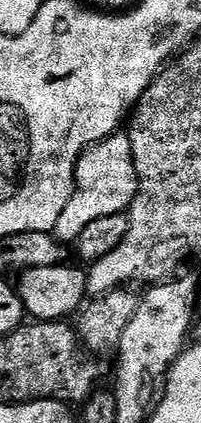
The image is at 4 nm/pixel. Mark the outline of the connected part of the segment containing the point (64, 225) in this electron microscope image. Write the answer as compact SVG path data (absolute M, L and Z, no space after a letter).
M116 133L88 147L79 157L75 167L75 186L71 200L65 205L65 213L57 217L53 232L60 241L74 241L97 218L109 217L110 214L126 212L135 199L135 190L139 187L139 178L135 175L131 137L127 133Z

